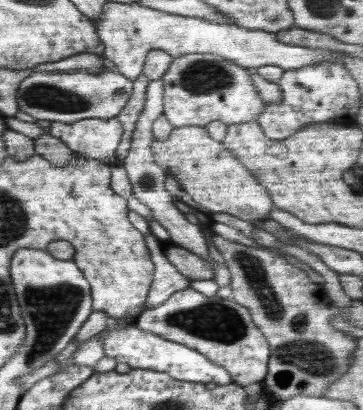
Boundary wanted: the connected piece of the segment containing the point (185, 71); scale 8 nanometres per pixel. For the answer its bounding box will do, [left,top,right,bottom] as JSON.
[161,53,266,128]

